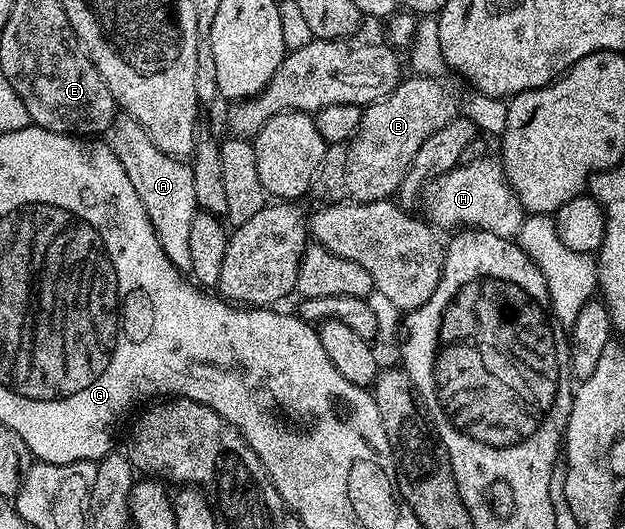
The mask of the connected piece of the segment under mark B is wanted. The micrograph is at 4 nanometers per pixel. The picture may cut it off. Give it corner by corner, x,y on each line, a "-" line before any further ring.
416,74
402,79
396,90
377,100
374,104
364,105
361,121
357,131
341,144
330,144
325,150
325,160
321,163
319,184
325,187
328,199
333,202
375,202
390,199
400,189
405,175
409,173
415,154
419,154
419,146
435,134
435,130
443,130
447,122
456,120
459,115
459,104
453,92
444,84
444,79
435,76
419,76

